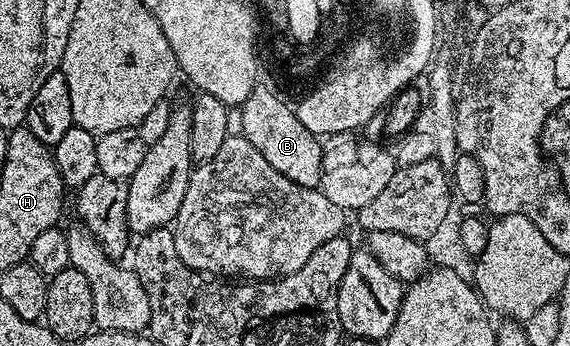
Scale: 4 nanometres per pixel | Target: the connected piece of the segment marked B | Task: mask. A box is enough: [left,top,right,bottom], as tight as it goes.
[239,84,323,188]

